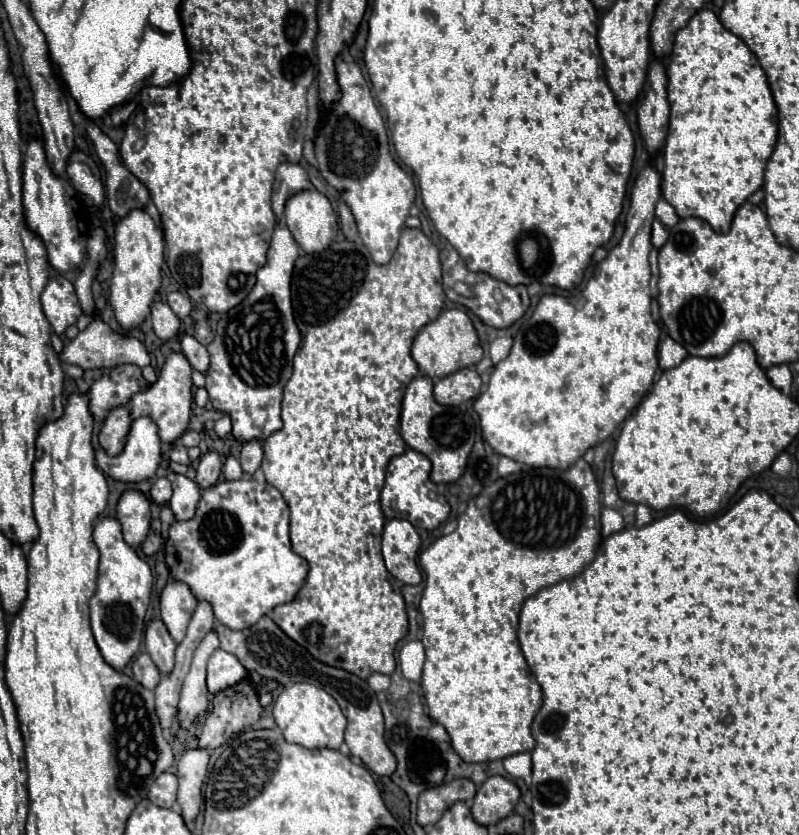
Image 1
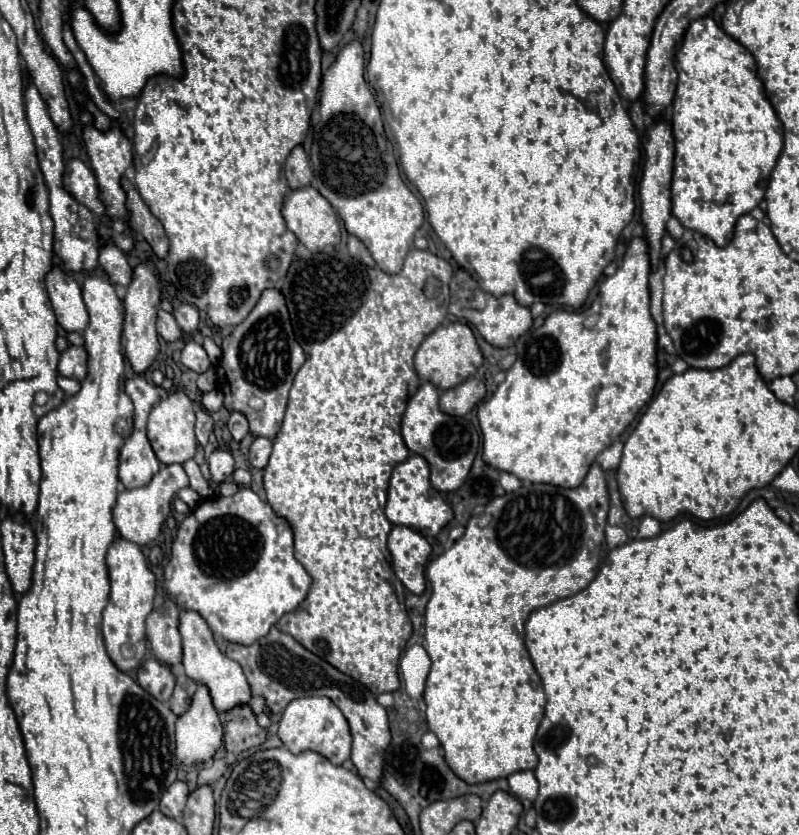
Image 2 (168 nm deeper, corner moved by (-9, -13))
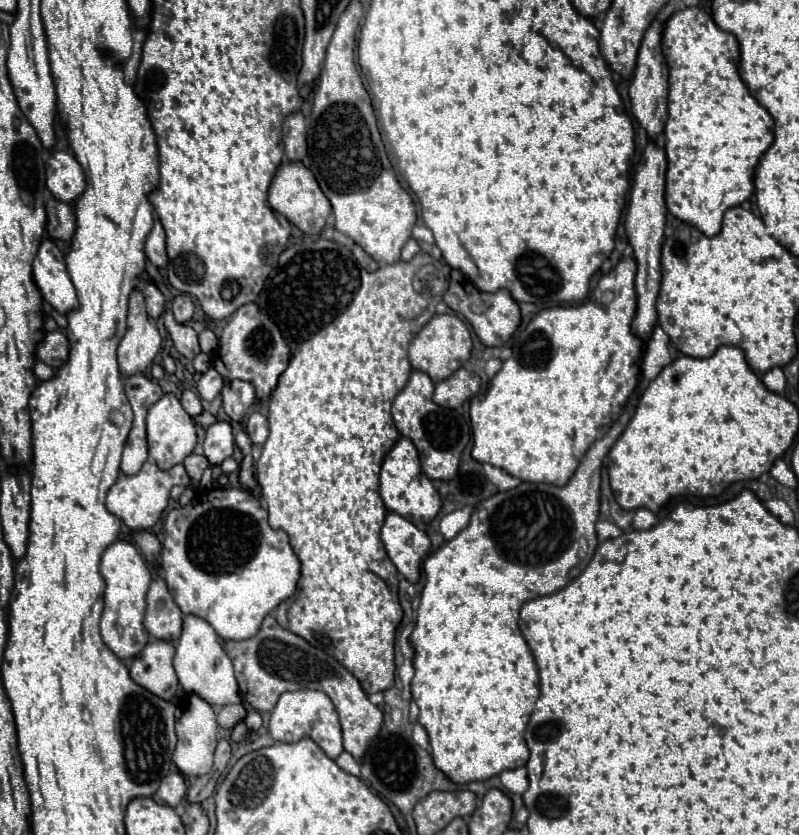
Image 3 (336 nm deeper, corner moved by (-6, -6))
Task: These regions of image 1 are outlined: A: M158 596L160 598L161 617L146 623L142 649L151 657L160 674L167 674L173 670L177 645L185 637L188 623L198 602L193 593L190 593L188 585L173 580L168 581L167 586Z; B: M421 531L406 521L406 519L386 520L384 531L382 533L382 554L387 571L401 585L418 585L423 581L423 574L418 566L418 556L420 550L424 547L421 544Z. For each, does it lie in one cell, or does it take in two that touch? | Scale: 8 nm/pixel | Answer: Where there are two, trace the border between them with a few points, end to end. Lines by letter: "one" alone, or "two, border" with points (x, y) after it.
A: two, border (160, 618), (170, 637), (177, 644)
B: one

